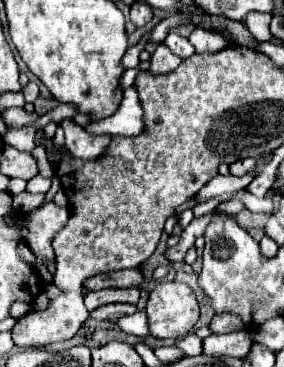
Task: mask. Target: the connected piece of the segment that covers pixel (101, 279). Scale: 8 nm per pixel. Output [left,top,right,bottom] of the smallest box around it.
[84,269,144,291]

